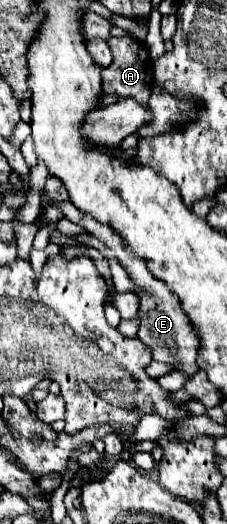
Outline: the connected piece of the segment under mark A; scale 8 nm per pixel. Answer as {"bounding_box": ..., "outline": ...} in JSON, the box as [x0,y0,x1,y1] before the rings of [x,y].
{"bounding_box":[103,38,153,106],"outline":[[[111,38],[109,48],[113,52],[113,62],[109,68],[103,68],[103,90],[105,94],[117,94],[119,98],[133,98],[139,104],[147,106],[149,94],[153,88],[153,70],[147,48],[135,38]]]}

